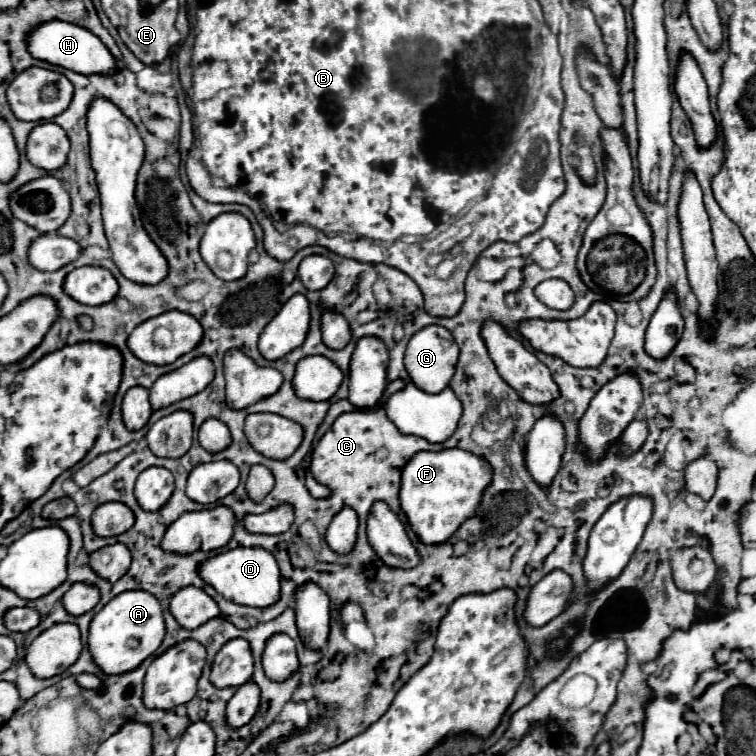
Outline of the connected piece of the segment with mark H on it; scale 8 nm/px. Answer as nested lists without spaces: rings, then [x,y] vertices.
[[[46,21],[40,23],[38,27],[34,27],[34,31],[30,31],[30,35],[26,37],[28,43],[28,51],[32,57],[48,61],[52,65],[76,71],[76,73],[102,73],[102,75],[114,75],[118,71],[116,67],[116,59],[110,55],[110,51],[104,47],[104,43],[90,33],[88,29],[74,25],[74,23],[66,23],[66,21]]]

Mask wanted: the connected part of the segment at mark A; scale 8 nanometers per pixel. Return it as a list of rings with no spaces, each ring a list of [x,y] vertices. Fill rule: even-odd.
[[[124,591],[98,611],[90,623],[88,649],[96,665],[108,675],[120,675],[136,669],[146,657],[150,657],[164,639],[162,607],[148,591]],[[136,639],[136,647],[128,647],[126,641]]]

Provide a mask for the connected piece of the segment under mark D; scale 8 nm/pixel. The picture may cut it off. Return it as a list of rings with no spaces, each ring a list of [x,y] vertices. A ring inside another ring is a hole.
[[[238,547],[218,553],[198,565],[198,575],[202,575],[202,581],[212,585],[220,595],[240,605],[268,607],[280,599],[280,569],[274,555],[270,555],[266,549]]]

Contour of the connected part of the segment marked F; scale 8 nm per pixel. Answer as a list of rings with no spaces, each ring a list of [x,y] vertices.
[[[458,447],[416,453],[402,469],[400,503],[418,539],[426,545],[446,543],[446,539],[450,539],[450,535],[454,535],[454,531],[478,509],[492,473],[484,457]]]

